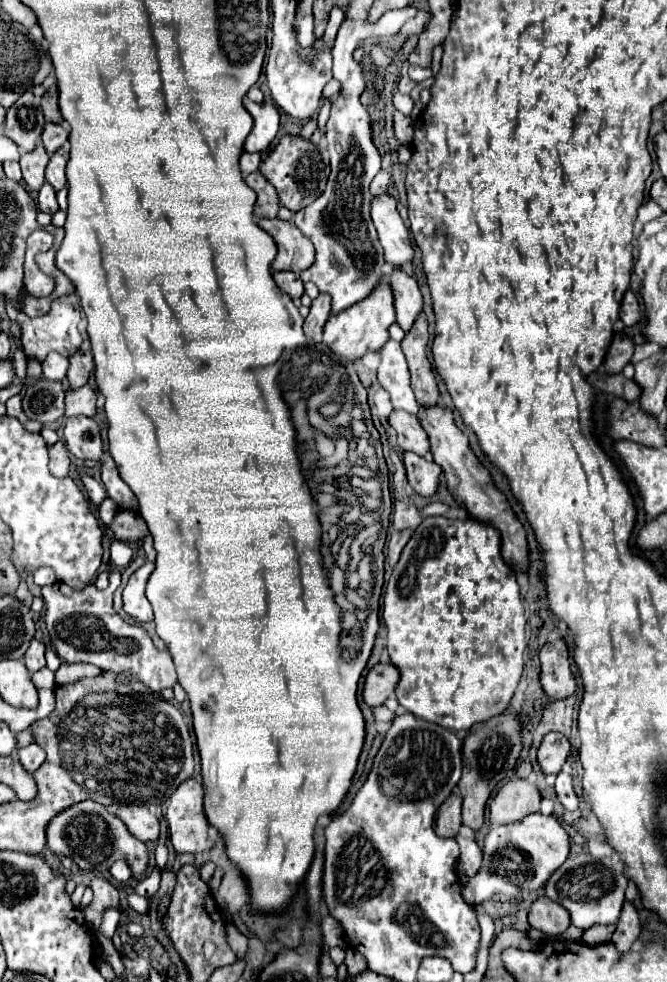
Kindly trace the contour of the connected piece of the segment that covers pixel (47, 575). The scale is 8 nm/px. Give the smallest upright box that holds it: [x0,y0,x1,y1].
[34,567,56,587]

